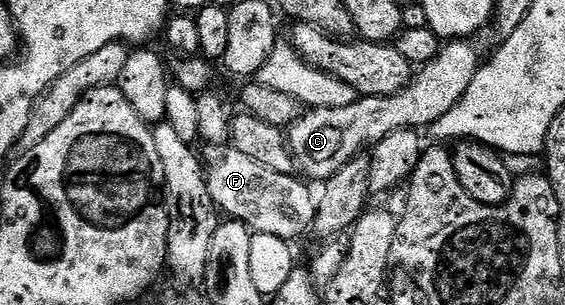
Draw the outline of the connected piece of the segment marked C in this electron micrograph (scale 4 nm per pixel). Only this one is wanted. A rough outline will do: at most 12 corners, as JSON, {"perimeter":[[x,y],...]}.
{"perimeter":[[442,44],[409,85],[287,129],[294,166],[324,183],[391,131],[424,130],[471,87],[483,56]]}

